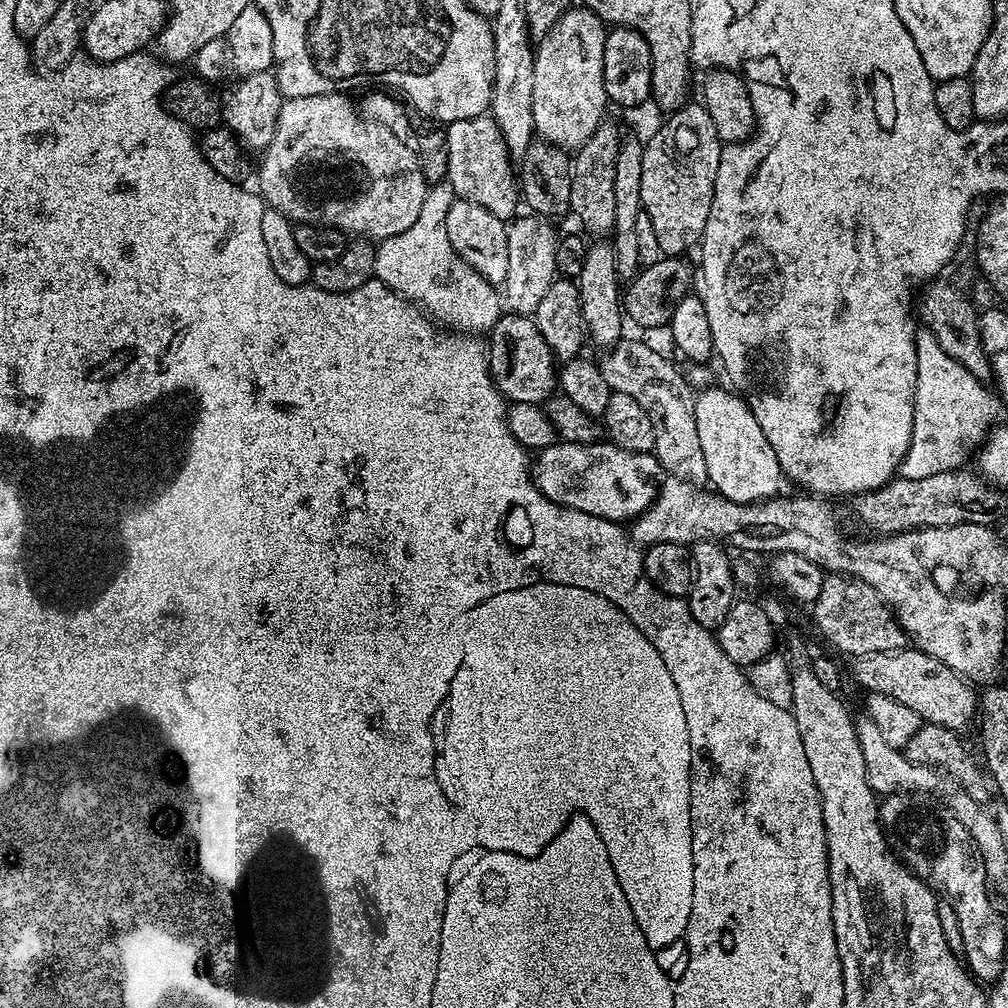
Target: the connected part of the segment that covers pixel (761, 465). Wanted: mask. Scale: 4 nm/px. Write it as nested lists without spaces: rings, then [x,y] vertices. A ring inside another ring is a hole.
[[[705,387],[696,396],[694,406],[694,418],[698,422],[698,443],[702,446],[702,454],[706,454],[707,483],[730,502],[756,504],[760,500],[771,500],[781,491],[782,473],[778,454],[774,454],[770,442],[766,442],[766,434],[762,434],[762,426],[758,426],[758,418],[754,418],[747,399],[727,387],[716,387]]]

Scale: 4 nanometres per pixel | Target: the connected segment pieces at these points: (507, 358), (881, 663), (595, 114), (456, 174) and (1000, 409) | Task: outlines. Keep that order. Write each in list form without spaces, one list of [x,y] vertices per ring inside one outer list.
[[[504,314],[487,333],[488,371],[505,401],[543,405],[558,388],[558,364],[532,316]]]
[[[905,646],[898,652],[869,652],[851,661],[852,676],[865,688],[865,693],[886,694],[902,706],[910,706],[921,721],[943,728],[961,730],[978,716],[978,692],[963,676],[956,675],[938,658],[930,658],[915,646]]]
[[[573,6],[564,12],[552,29],[534,48],[534,126],[535,135],[556,148],[577,150],[594,134],[605,119],[604,107],[609,107],[603,88],[603,48],[606,25],[589,8]]]
[[[488,114],[456,120],[447,125],[444,137],[448,151],[446,179],[453,187],[454,196],[476,202],[500,220],[511,221],[517,215],[516,203],[521,203],[522,196],[518,191],[518,176],[514,171],[514,164],[511,164],[513,161],[496,121]]]
[[[927,330],[916,333],[916,389],[914,426],[910,446],[898,469],[905,480],[930,478],[930,474],[954,472],[965,467],[968,455],[983,445],[987,435],[1001,423],[1006,404],[983,380],[974,378],[966,366],[954,362]]]

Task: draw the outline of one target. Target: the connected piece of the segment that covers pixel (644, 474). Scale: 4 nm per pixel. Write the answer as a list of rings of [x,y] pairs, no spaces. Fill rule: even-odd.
[[[557,442],[539,449],[534,460],[536,489],[564,508],[582,510],[603,520],[631,522],[652,505],[657,485],[648,479],[661,471],[655,455],[647,452],[628,452],[611,442],[595,444],[565,444]]]

